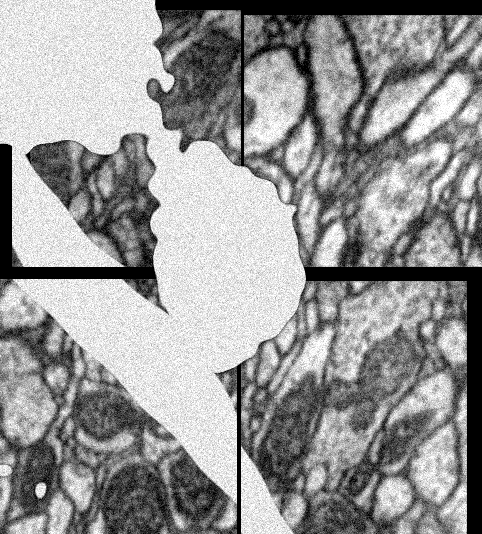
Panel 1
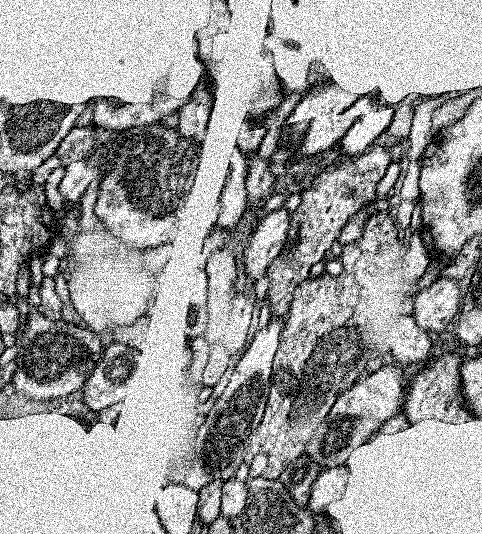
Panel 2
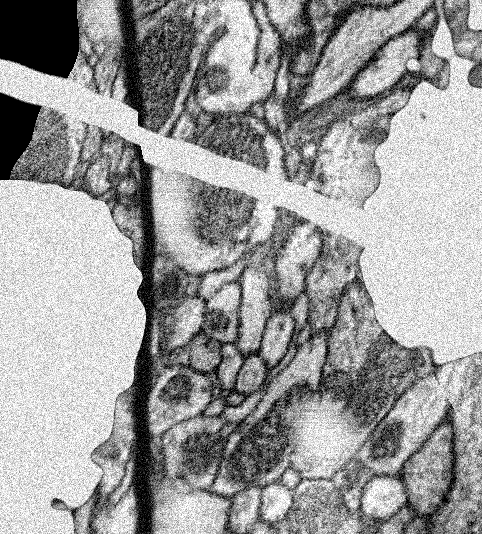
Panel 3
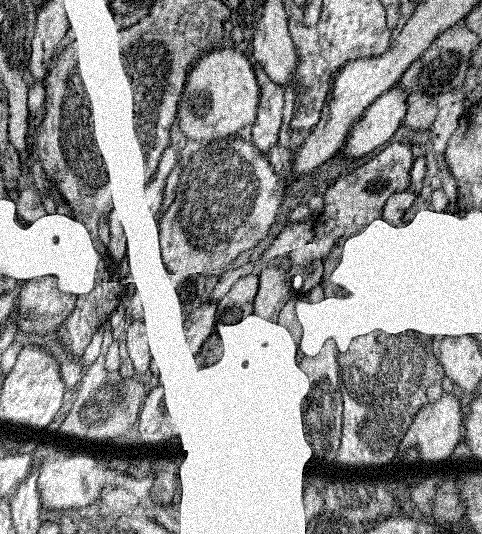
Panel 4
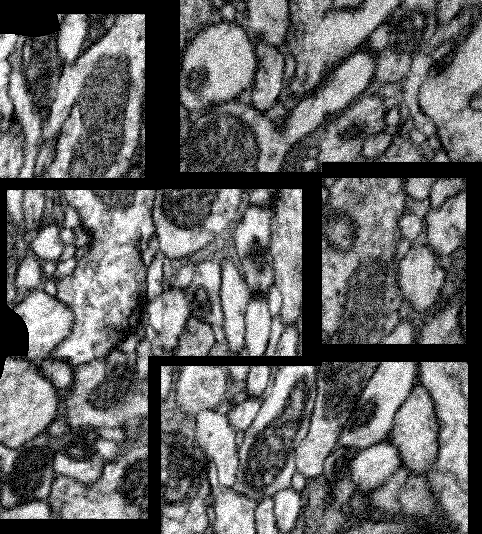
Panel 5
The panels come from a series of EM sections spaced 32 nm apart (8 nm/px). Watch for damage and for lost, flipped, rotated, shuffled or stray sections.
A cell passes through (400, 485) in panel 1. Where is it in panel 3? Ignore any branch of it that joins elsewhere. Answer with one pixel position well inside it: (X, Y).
(384, 495)

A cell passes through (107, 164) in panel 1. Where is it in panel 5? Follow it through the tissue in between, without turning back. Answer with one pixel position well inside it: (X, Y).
(48, 246)

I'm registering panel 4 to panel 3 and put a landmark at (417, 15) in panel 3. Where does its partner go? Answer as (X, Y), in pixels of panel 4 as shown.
(404, 67)

